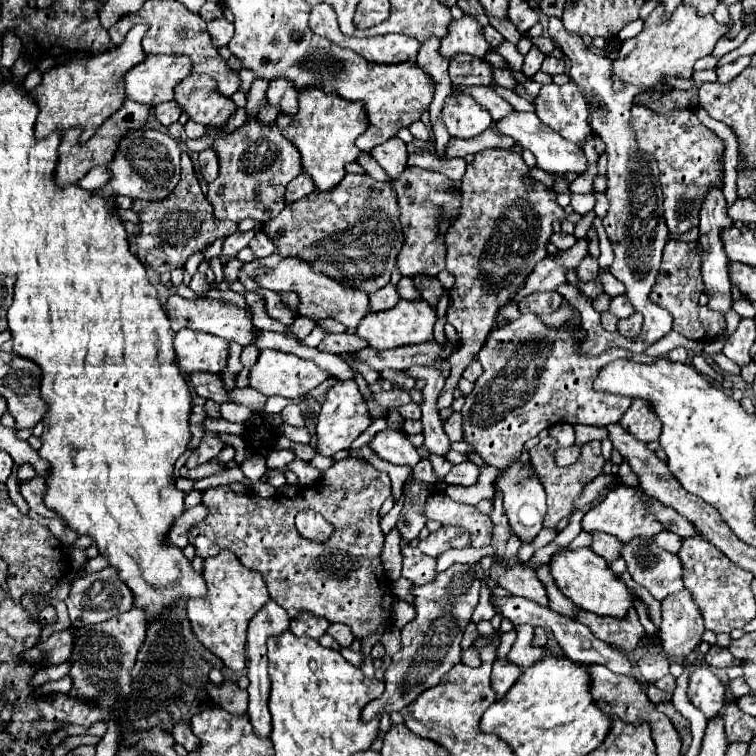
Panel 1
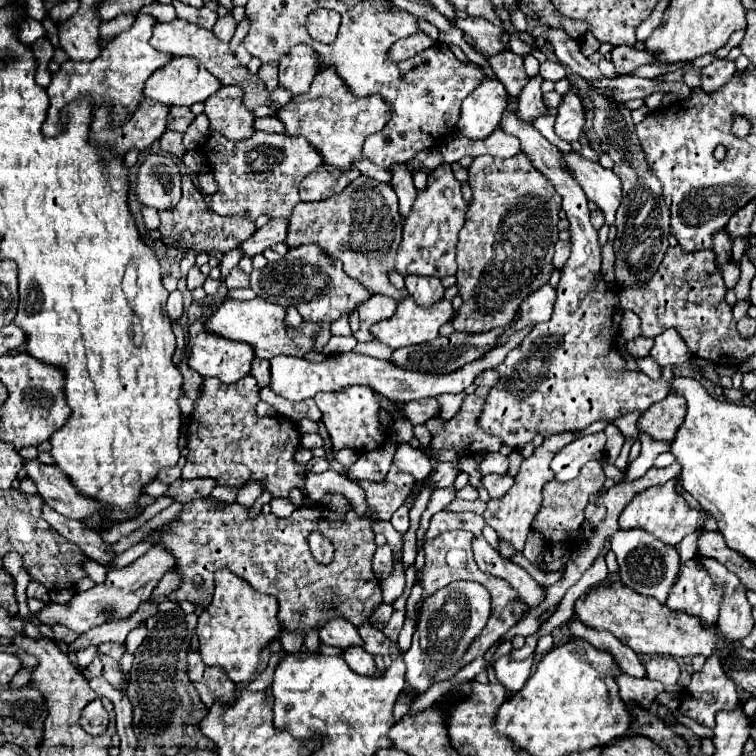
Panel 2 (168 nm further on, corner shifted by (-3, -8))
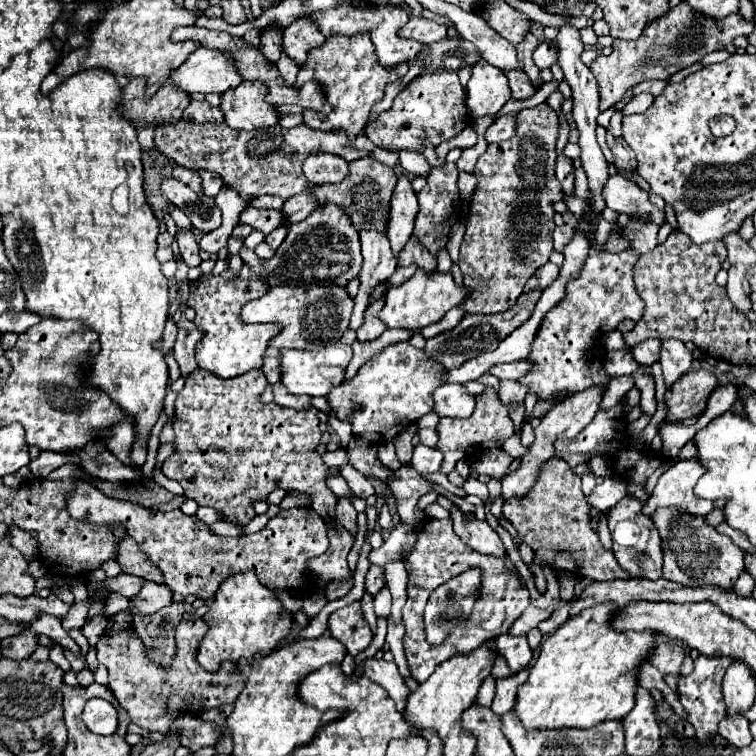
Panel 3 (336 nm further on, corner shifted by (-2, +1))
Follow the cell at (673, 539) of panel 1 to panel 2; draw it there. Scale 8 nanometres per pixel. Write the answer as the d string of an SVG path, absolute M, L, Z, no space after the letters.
M698 531L698 533L692 533L692 535L686 535L686 537L676 545L676 549L678 549L678 553L680 553L680 559L690 559L692 555L696 555L696 551L698 551L698 545L696 545L698 537L700 537L700 531Z

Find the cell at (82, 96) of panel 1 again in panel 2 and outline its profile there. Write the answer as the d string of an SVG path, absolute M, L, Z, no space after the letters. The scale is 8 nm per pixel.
M138 13L136 21L132 23L132 29L128 29L128 31L120 33L118 37L114 37L112 41L108 41L104 45L102 53L94 61L90 61L90 63L76 63L76 61L62 63L60 65L62 71L52 75L52 83L46 89L48 97L50 97L50 107L48 107L48 117L42 125L42 133L48 137L54 137L62 131L62 127L58 123L60 111L76 97L92 97L94 109L98 109L104 103L114 103L114 107L112 107L114 125L118 127L118 121L124 123L124 119L128 119L128 115L132 115L136 111L136 107L140 105L140 101L144 99L142 91L144 91L146 79L172 59L172 55L160 53L148 43L152 37L154 23L156 23L156 19L152 15Z

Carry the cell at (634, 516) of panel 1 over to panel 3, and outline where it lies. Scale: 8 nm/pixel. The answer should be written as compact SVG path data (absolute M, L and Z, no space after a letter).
M693 458L693 460L683 460L675 462L659 480L651 496L643 504L643 514L649 514L649 518L655 514L657 508L665 506L675 506L683 510L685 514L695 514L695 516L707 516L713 508L721 508L723 502L713 502L713 500L699 500L693 494L693 486L697 480L703 476L703 466Z

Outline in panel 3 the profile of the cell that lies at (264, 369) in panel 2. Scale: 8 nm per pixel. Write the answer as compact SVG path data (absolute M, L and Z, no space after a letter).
M267 348L263 356L263 366L261 366L265 378L269 384L277 384L281 380L281 370L279 370L279 350Z

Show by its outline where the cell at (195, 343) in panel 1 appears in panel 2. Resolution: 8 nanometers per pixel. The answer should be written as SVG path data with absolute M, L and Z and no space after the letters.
M218 303L208 305L202 313L202 317L198 317L190 327L188 327L188 337L190 337L190 361L188 365L198 371L202 377L218 377L222 383L236 383L242 377L246 377L250 373L250 365L254 359L254 349L248 343L242 341L230 341L226 337L220 337L216 333L210 333L204 323L210 319L210 315L214 313L214 309L218 307Z

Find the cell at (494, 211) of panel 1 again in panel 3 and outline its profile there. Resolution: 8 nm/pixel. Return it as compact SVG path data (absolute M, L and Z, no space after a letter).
M543 102L535 108L519 110L515 124L515 136L507 142L489 144L487 152L477 160L473 172L473 176L477 178L477 188L471 200L467 232L459 254L459 268L465 278L465 288L469 288L469 296L461 304L467 314L499 314L509 310L523 292L523 286L531 278L531 274L535 274L539 266L547 264L553 252L553 202L563 200L561 186L555 178L555 142L559 136L561 120L557 112Z

